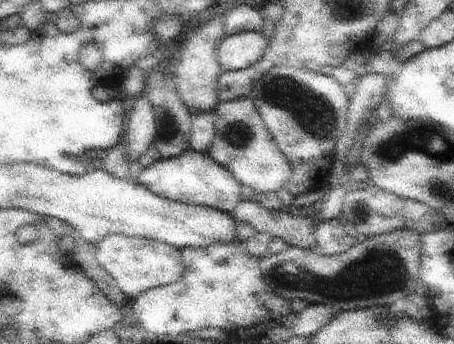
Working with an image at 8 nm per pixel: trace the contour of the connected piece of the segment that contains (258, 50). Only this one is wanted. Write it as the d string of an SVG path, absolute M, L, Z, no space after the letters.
M261 31L226 36L219 48L219 65L223 71L241 71L260 62L268 50L269 39Z

